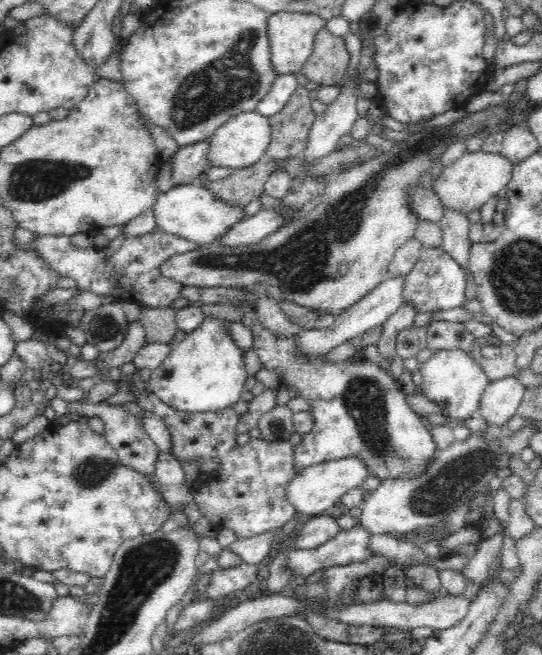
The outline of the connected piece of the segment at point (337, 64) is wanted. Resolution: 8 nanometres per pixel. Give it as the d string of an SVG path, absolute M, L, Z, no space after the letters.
M326 27L314 36L312 52L300 72L315 85L339 85L348 68L350 56L343 38L335 37Z

